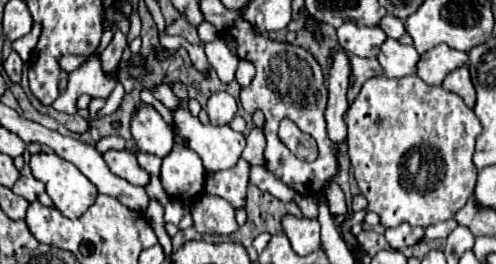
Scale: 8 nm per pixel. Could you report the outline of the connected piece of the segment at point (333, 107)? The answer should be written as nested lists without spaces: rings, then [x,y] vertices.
[[[338,48],[334,56],[334,66],[330,68],[328,78],[328,106],[326,106],[326,128],[328,136],[332,140],[334,150],[340,150],[342,142],[346,140],[346,122],[344,112],[348,110],[346,100],[346,88],[348,88],[348,76],[350,76],[350,64],[348,54]]]

